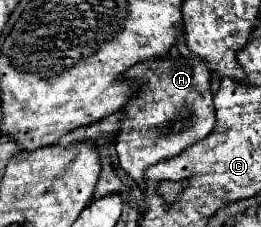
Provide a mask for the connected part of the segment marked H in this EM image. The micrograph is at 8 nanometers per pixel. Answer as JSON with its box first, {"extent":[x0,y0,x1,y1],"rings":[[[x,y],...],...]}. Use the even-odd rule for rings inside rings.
{"extent":[114,50,216,192],"rings":[[[174,50],[166,56],[166,58],[160,58],[160,60],[148,60],[148,62],[142,62],[142,64],[136,64],[134,68],[130,68],[126,72],[126,78],[134,78],[134,80],[140,80],[140,90],[138,90],[138,98],[132,98],[124,110],[128,110],[128,118],[125,118],[119,129],[119,132],[114,140],[114,146],[116,152],[118,152],[118,162],[120,162],[120,168],[130,174],[136,184],[140,186],[142,192],[146,192],[146,178],[144,178],[144,172],[148,170],[148,166],[152,164],[158,164],[158,160],[170,160],[174,156],[178,156],[180,152],[184,152],[190,144],[194,142],[200,142],[204,140],[214,124],[216,124],[216,118],[214,118],[214,102],[212,102],[212,80],[210,80],[210,70],[206,68],[206,64],[196,58],[192,52],[188,56],[182,56],[182,54],[174,54]],[[190,108],[190,119],[187,125],[179,132],[174,132],[174,120],[178,118],[178,114],[182,110]]]}

